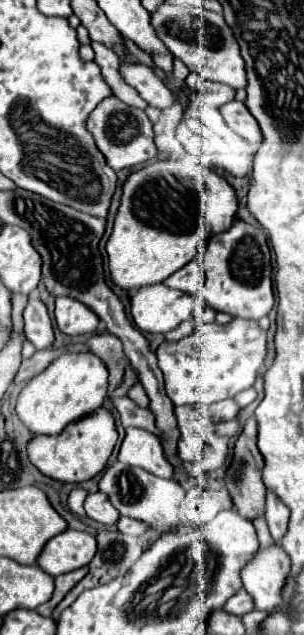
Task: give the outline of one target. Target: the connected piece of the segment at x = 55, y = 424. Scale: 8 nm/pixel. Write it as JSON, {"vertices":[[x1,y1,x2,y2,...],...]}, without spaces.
{"vertices":[[92,353,62,355,46,371,26,383,18,395,16,413,34,435,58,435,66,425,94,413,108,397,108,369]]}

